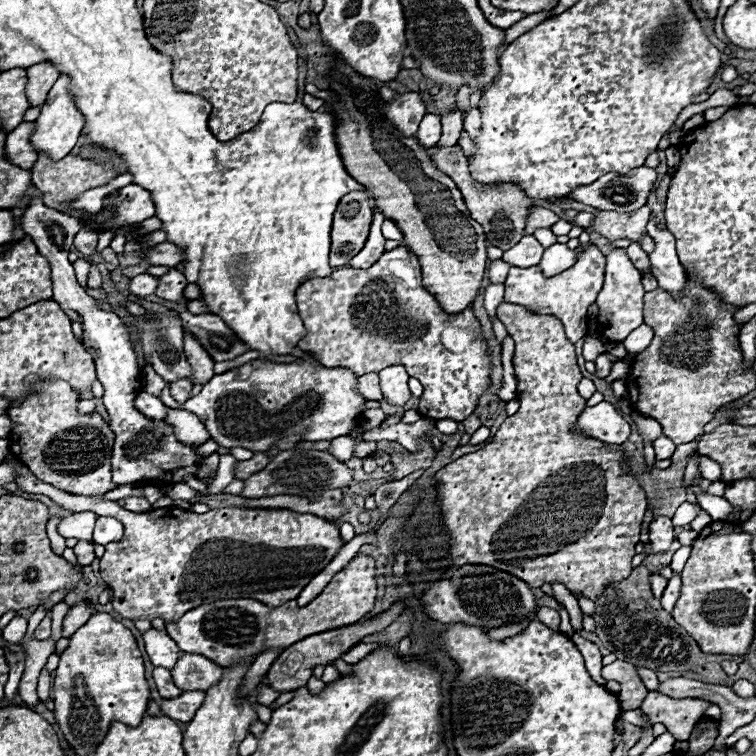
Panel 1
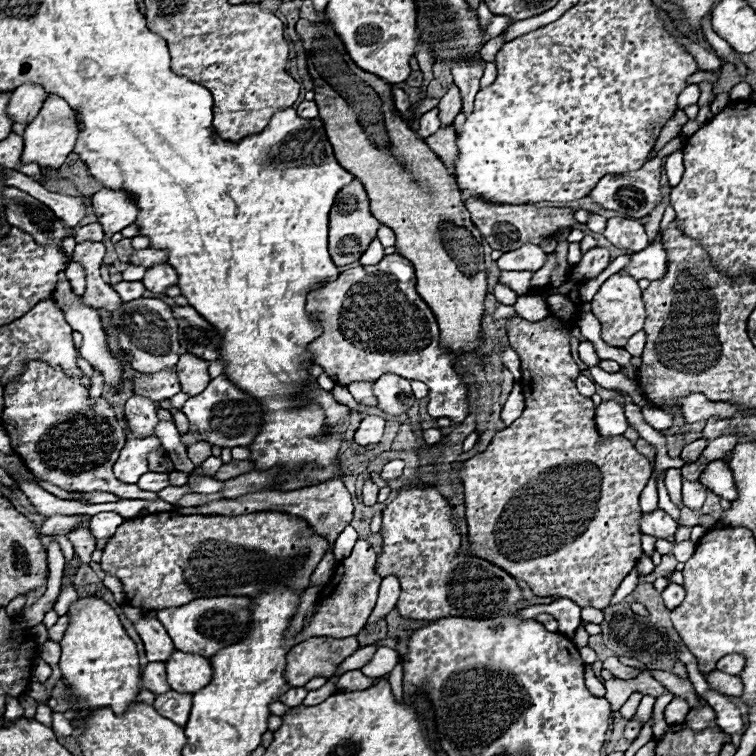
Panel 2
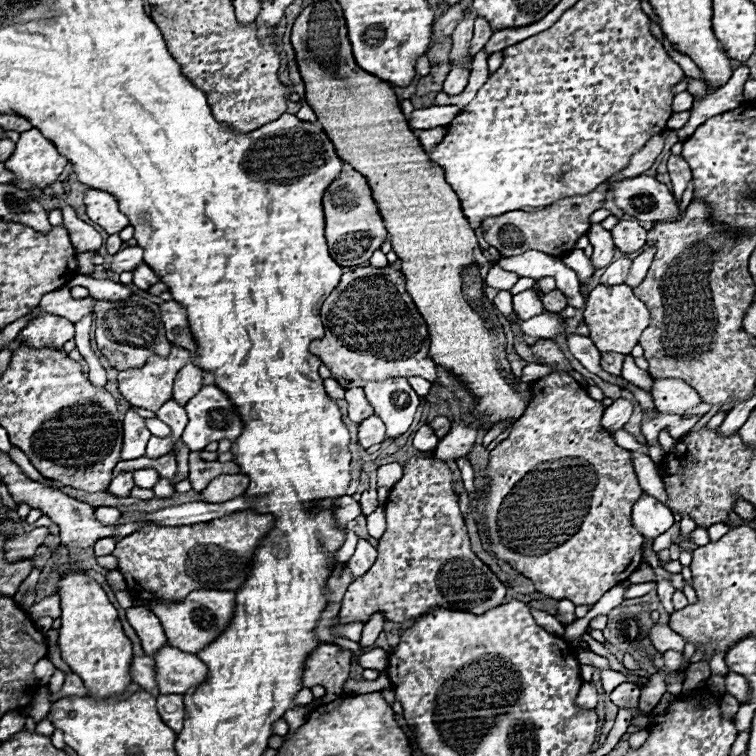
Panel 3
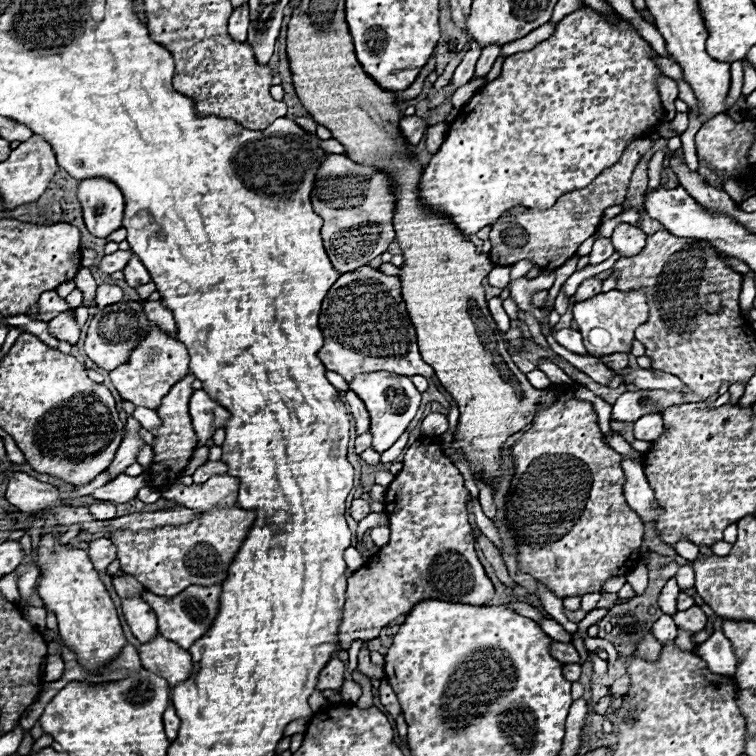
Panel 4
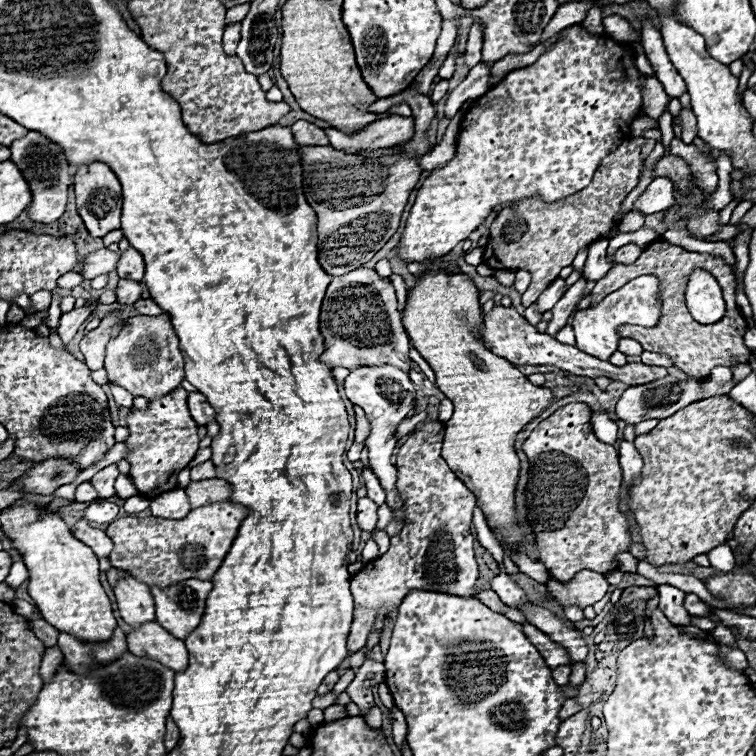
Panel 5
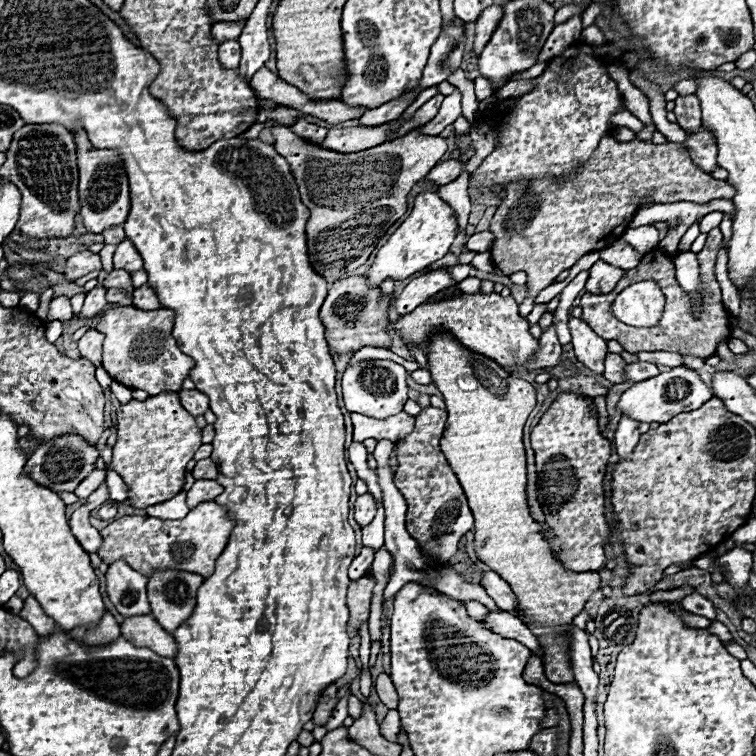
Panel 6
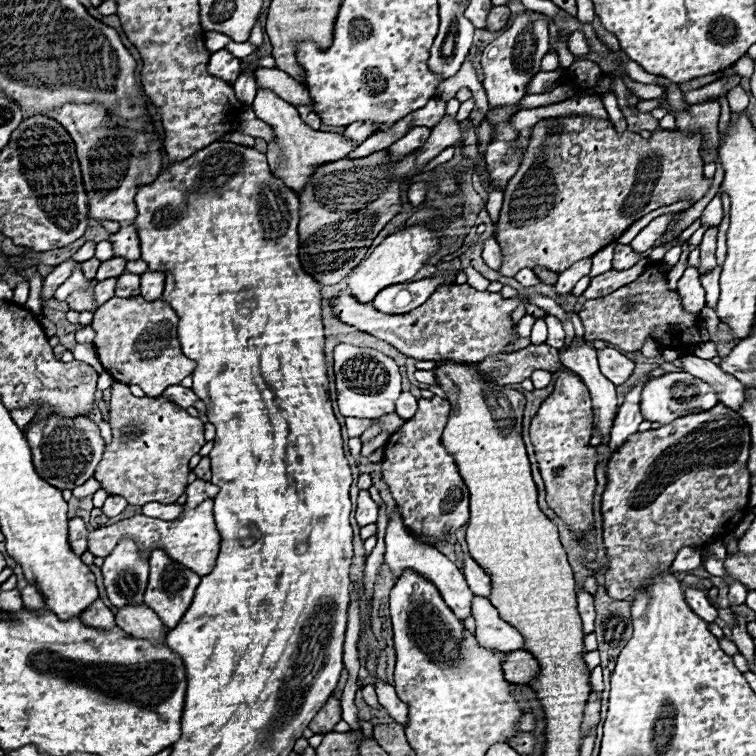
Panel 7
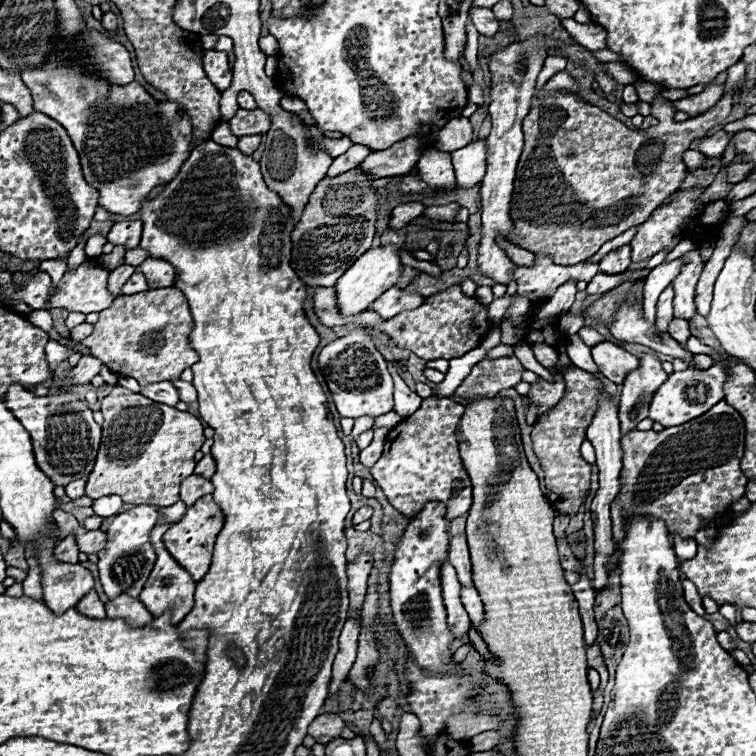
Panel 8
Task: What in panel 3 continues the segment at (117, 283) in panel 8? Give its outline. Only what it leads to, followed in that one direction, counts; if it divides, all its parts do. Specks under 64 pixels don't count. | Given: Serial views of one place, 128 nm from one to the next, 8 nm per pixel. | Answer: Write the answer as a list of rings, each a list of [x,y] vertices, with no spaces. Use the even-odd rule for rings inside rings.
[[[42,314],[22,330],[22,342],[32,348],[50,346],[60,350],[62,344],[72,338],[74,338],[74,324],[62,316]]]

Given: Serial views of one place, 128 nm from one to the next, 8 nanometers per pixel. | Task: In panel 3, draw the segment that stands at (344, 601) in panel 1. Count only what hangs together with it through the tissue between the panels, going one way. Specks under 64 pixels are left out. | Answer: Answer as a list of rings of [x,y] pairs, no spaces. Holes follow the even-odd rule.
[[[358,540],[354,556],[348,560],[348,566],[350,566],[354,578],[362,576],[374,564],[374,560],[376,560],[376,548],[370,546],[366,540]],[[194,590],[180,602],[168,602],[168,600],[152,602],[150,610],[160,618],[170,646],[180,648],[182,652],[196,654],[200,648],[210,644],[232,620],[234,592],[228,592],[228,590]],[[336,620],[336,624],[332,626],[340,636],[344,636],[344,638],[348,638],[348,640],[354,640],[354,642],[360,642],[360,632],[362,632],[362,626],[364,624],[360,624],[360,622],[356,622],[356,624],[340,624],[338,620]]]

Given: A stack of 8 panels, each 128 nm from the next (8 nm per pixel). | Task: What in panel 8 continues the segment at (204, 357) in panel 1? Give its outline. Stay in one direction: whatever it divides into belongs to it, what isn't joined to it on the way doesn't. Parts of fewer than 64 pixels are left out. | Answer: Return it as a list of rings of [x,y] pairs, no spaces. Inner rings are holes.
[[[114,386],[114,390],[102,400],[102,442],[96,456],[94,470],[88,474],[86,480],[86,496],[96,500],[104,494],[116,492],[128,504],[156,504],[156,506],[170,506],[180,500],[180,484],[194,472],[194,454],[204,444],[204,426],[202,420],[180,412],[172,406],[148,400],[138,392],[126,390],[122,386]]]

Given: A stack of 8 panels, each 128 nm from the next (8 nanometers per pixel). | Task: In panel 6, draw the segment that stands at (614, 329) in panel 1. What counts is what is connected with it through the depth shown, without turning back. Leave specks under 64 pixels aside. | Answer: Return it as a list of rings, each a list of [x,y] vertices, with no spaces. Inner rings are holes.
[[[650,280],[624,288],[612,304],[612,314],[620,322],[628,322],[630,326],[640,328],[658,324],[662,310],[664,310],[664,294]],[[568,318],[568,328],[572,332],[572,352],[574,358],[586,366],[588,370],[592,370],[594,374],[602,374],[604,372],[604,356],[606,352],[606,340],[598,338],[592,328],[588,328],[586,322],[582,322],[580,318]]]

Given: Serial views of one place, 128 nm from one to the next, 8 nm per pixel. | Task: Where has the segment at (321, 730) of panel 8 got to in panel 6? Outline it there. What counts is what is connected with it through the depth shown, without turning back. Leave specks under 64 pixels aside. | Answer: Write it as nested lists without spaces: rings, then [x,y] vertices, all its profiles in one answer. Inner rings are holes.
[[[330,684],[328,690],[322,692],[320,702],[318,702],[316,710],[314,710],[314,724],[316,724],[316,726],[326,726],[328,718],[332,716],[334,708],[336,708],[336,704],[338,704],[338,694],[336,694],[336,692],[338,692],[338,690],[336,690],[334,684]]]

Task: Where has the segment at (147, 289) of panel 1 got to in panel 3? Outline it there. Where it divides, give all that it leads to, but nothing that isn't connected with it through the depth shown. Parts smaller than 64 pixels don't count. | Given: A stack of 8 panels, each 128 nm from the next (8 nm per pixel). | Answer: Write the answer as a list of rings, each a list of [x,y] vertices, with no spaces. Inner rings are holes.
[[[82,274],[75,275],[68,283],[67,286],[72,288],[73,286],[80,285],[90,290],[90,296],[96,296],[98,300],[124,300],[128,298],[132,292],[128,286],[120,284],[120,282],[112,282],[112,280],[96,280],[90,276],[84,276]]]

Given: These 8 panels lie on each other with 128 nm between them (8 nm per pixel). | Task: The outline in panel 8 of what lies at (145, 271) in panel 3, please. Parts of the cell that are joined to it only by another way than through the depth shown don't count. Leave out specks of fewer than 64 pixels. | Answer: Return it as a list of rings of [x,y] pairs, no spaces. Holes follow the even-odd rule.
[[[124,220],[124,222],[114,222],[112,230],[108,232],[108,242],[122,244],[124,248],[136,248],[140,244],[142,236],[142,222],[140,220]]]

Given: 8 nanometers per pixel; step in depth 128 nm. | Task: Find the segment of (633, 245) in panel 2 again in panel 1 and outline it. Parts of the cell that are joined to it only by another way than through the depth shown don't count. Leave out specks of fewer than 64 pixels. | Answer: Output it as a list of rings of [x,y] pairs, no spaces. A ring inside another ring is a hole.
[[[644,206],[636,212],[616,214],[616,212],[598,212],[590,230],[598,232],[608,240],[628,238],[632,242],[640,242],[644,252],[652,252],[654,240],[646,234],[646,224],[650,220],[650,208]]]

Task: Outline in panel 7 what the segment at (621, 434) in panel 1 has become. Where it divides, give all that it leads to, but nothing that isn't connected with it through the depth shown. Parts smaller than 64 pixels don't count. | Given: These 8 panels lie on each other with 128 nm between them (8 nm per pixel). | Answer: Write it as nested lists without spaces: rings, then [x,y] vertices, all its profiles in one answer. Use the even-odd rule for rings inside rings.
[[[668,372],[664,376],[658,376],[658,378],[652,378],[644,390],[642,390],[642,414],[646,420],[650,422],[660,422],[662,426],[664,424],[670,424],[672,420],[676,418],[682,418],[682,416],[688,416],[688,414],[696,414],[696,412],[706,412],[708,408],[716,406],[718,404],[718,396],[716,396],[716,390],[706,384],[704,380],[688,374],[688,372]]]

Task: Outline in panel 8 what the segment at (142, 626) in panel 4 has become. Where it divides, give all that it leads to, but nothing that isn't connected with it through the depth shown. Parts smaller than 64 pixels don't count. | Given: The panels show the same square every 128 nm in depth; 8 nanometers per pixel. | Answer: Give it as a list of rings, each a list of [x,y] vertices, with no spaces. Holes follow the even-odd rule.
[[[178,500],[172,506],[166,508],[158,508],[152,504],[140,504],[134,506],[132,510],[126,510],[122,514],[118,514],[112,524],[108,526],[106,534],[108,534],[108,542],[106,546],[98,552],[98,572],[100,572],[100,582],[104,592],[108,594],[108,598],[112,596],[120,596],[120,594],[130,594],[130,596],[138,596],[140,590],[144,588],[154,562],[156,562],[156,550],[150,542],[150,532],[154,526],[162,522],[178,522],[186,512],[186,504],[182,500]]]

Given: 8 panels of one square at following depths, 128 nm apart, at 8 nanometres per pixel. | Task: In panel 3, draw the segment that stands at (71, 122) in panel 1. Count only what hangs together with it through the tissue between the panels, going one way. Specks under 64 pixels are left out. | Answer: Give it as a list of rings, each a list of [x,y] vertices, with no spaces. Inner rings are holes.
[[[32,128],[20,134],[16,150],[4,162],[4,168],[16,178],[12,186],[30,192],[32,188],[44,190],[50,186],[62,174],[66,162],[68,160],[58,154],[56,146],[46,140],[40,130]]]

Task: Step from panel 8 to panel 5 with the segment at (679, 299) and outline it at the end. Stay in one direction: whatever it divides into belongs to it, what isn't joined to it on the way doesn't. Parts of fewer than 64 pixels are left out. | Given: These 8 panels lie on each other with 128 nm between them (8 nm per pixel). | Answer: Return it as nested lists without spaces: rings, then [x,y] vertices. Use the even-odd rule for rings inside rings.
[[[692,270],[686,288],[686,306],[696,322],[720,320],[724,314],[724,300],[720,286],[706,270]]]

